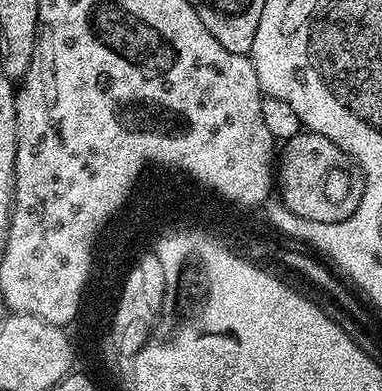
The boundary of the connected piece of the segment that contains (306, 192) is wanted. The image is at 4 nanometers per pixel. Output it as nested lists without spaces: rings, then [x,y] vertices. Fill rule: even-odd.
[[[300,132],[288,142],[282,143],[277,154],[277,194],[280,194],[282,205],[289,208],[298,218],[333,224],[353,216],[357,212],[357,204],[361,204],[363,195],[363,175],[358,166],[352,162],[351,157],[333,140],[325,140],[325,136],[310,132]]]

